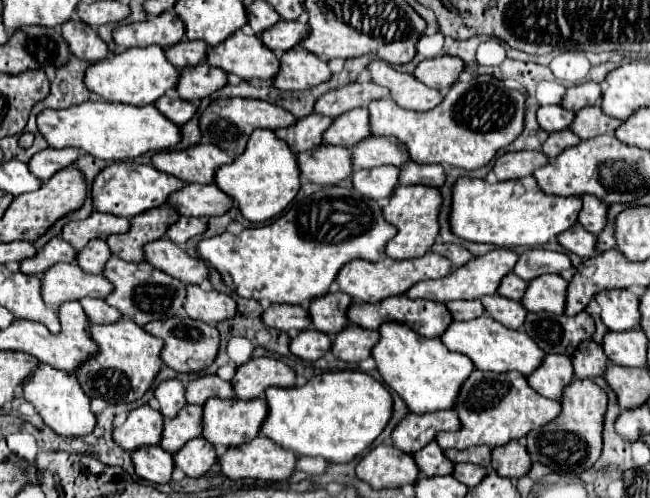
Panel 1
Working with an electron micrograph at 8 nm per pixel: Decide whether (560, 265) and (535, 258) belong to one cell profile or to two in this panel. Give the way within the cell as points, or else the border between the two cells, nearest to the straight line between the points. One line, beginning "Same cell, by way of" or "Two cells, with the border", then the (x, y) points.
Same cell, by way of (548, 259)

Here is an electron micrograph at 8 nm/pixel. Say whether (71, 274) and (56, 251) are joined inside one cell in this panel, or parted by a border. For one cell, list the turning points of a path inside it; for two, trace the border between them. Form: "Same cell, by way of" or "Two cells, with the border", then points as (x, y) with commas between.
Two cells, with the border (40, 275), (44, 274), (48, 269), (53, 268), (54, 265), (62, 263), (74, 264), (76, 262)

